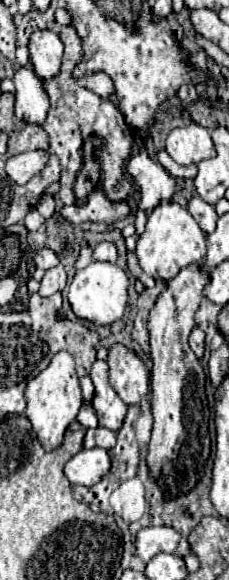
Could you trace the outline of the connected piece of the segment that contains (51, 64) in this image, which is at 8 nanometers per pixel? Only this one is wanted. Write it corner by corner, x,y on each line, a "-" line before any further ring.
37,31
29,39
29,57
37,77
47,81
61,71
63,43
53,31

